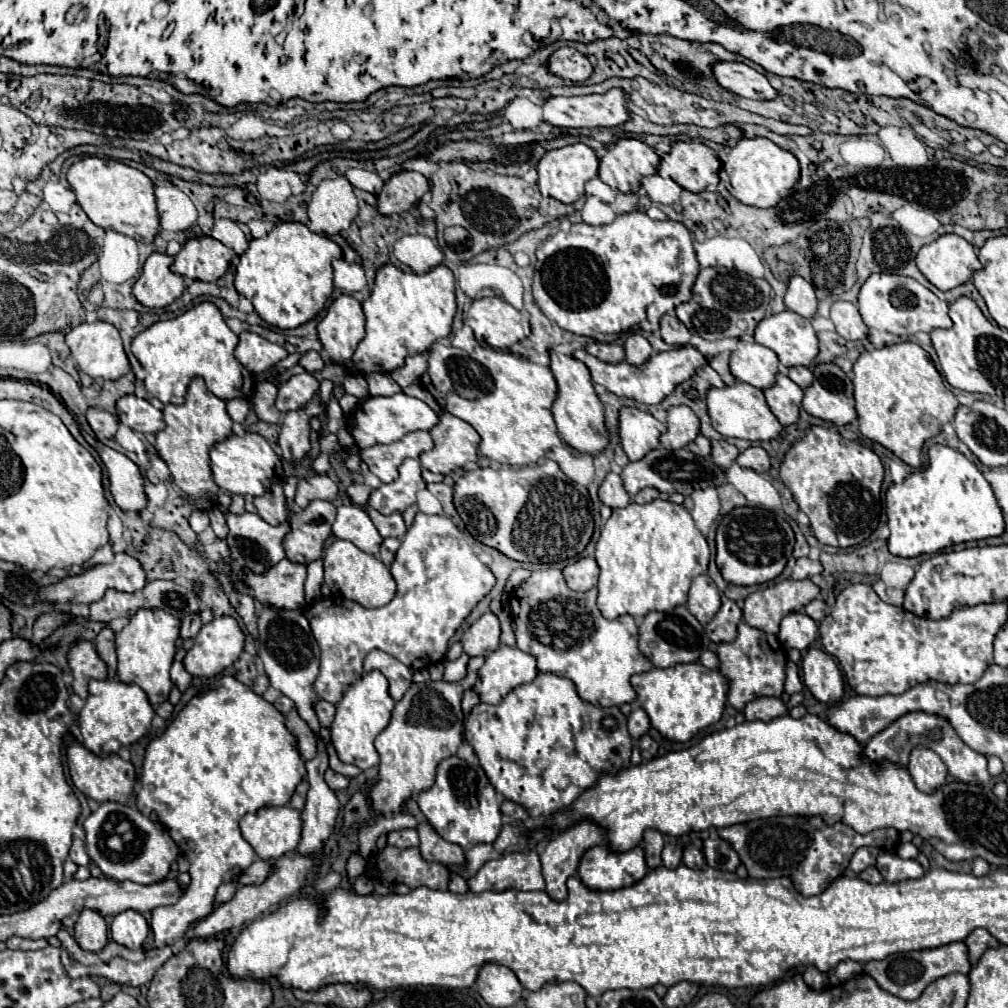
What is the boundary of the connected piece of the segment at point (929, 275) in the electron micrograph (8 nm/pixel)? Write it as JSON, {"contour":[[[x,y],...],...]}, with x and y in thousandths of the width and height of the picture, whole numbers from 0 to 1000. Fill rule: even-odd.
{"contour":[[[933,233],[929,239],[917,243],[909,255],[909,261],[911,261],[911,267],[917,271],[917,275],[935,289],[956,283],[958,279],[964,277],[966,269],[974,267],[970,253],[966,249],[966,243],[962,243],[958,237],[950,233]]]}

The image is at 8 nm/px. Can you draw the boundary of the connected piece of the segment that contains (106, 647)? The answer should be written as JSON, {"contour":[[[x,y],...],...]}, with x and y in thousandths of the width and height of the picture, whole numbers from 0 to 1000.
{"contour":[[[105,620],[93,634],[97,650],[107,660],[107,672],[111,674],[115,670],[115,642],[113,642],[113,626]]]}

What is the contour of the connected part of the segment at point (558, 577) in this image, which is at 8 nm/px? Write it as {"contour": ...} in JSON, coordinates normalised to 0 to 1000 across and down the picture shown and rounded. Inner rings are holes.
{"contour":[[[546,563],[542,566],[530,566],[526,574],[508,588],[506,604],[512,618],[514,642],[522,648],[532,650],[534,666],[562,670],[562,674],[569,676],[573,689],[577,693],[583,693],[585,697],[591,697],[593,701],[607,701],[607,699],[615,701],[619,697],[631,695],[631,686],[625,680],[625,672],[629,668],[645,666],[647,658],[639,654],[639,650],[633,644],[633,622],[629,612],[617,610],[615,614],[609,616],[599,614],[591,602],[591,584],[571,588],[562,580],[558,566]]]}

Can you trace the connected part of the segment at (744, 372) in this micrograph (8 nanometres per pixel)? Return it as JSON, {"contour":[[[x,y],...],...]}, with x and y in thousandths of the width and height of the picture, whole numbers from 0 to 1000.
{"contour":[[[734,338],[730,348],[724,352],[724,368],[732,378],[738,378],[752,386],[762,386],[770,378],[774,358],[770,356],[770,350],[758,342],[748,338]]]}

